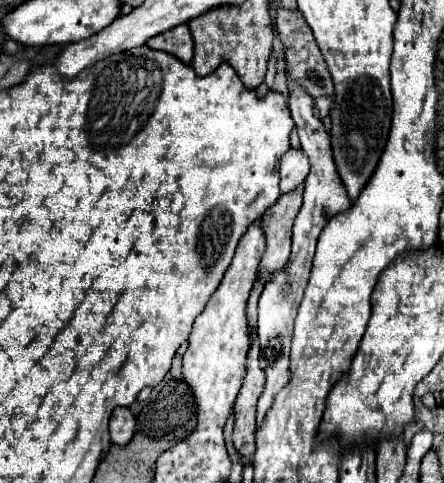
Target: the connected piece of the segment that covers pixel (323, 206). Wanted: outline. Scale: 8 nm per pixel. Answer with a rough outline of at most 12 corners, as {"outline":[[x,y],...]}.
{"outline":[[289,83],[311,171],[287,265],[259,297],[265,387],[257,425],[289,381],[293,321],[317,237],[351,207],[313,99]]}

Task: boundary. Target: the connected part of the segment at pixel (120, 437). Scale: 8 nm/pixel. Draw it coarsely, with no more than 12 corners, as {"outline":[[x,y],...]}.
{"outline":[[127,407],[113,409],[111,441],[127,445],[135,431],[135,417]]}

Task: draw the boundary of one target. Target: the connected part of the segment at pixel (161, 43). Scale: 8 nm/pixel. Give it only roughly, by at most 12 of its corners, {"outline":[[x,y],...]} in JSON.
{"outline":[[183,23],[147,41],[147,47],[173,53],[187,65],[193,39]]}

